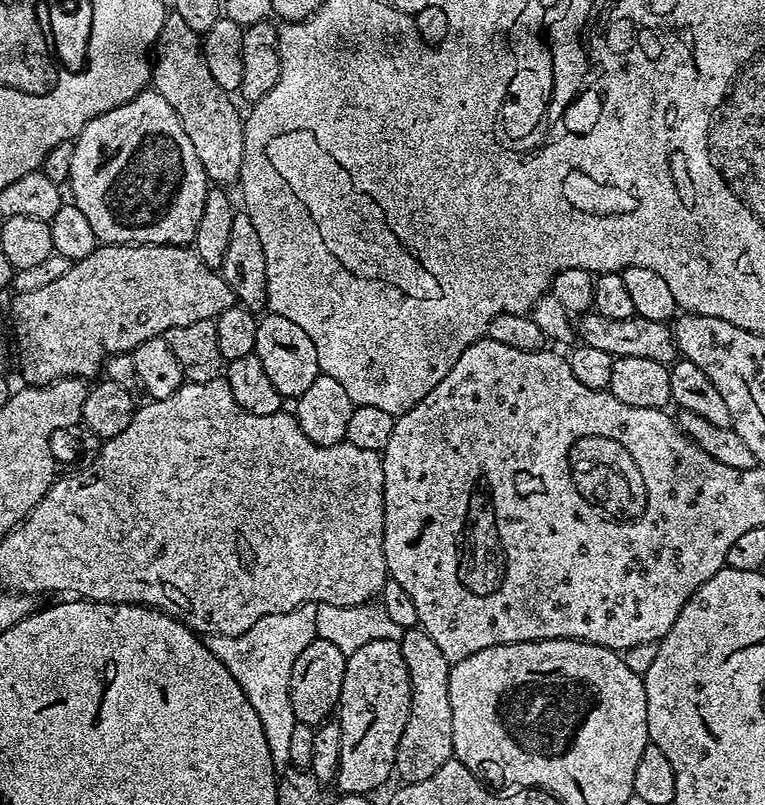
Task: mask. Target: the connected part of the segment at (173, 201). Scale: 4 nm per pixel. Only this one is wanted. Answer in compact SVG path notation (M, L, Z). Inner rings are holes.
M145 90L130 102L98 114L82 129L74 141L74 159L66 181L72 187L71 203L86 214L100 244L183 244L191 245L198 234L202 206L210 181L198 154L190 142L190 134L182 126L174 106L155 90Z

